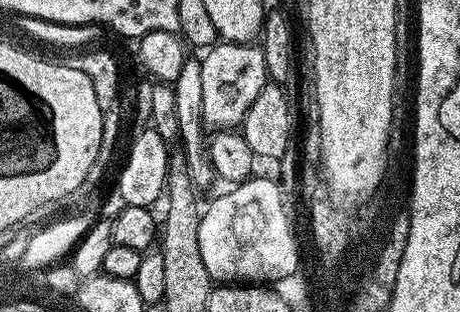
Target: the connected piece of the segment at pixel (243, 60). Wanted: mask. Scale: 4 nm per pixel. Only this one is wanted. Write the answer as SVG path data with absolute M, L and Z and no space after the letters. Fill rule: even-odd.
M219 42L205 49L201 57L200 79L204 94L202 122L207 129L234 130L245 121L252 102L268 82L266 63L257 43L231 44ZM239 124L239 125L238 125Z

